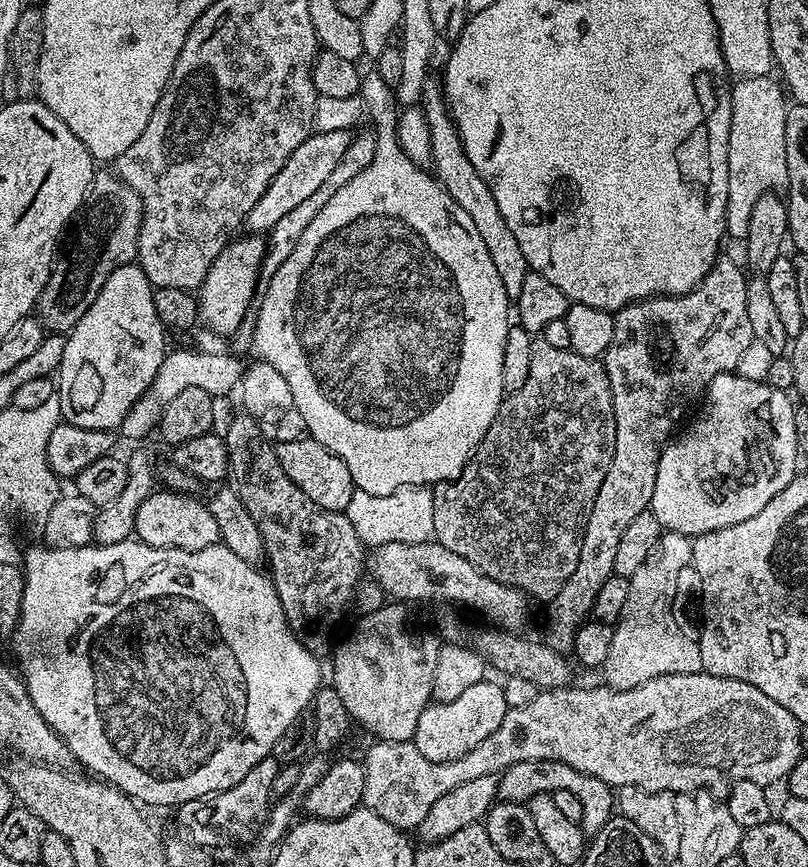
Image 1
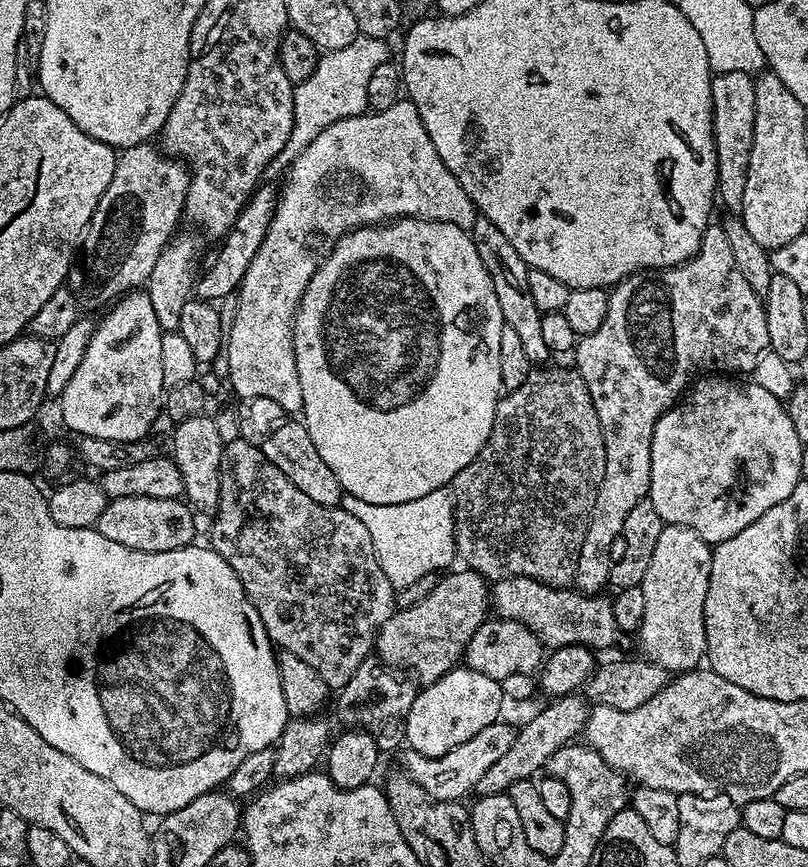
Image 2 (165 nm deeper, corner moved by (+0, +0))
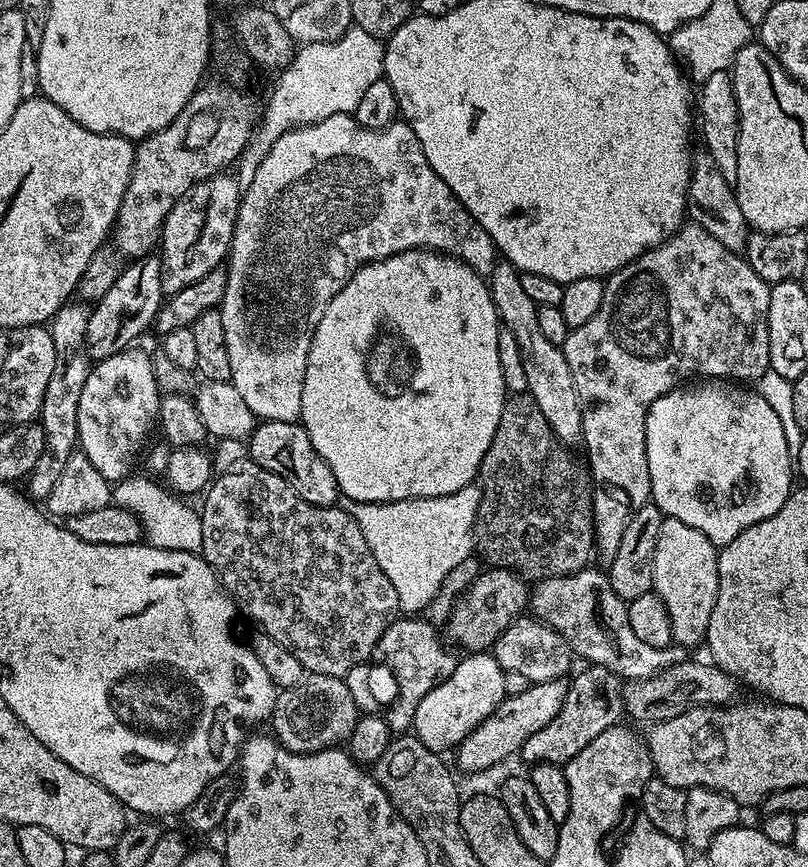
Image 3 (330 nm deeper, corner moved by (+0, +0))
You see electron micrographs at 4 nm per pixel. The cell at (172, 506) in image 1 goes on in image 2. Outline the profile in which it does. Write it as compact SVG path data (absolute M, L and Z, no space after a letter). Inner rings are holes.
M117 496L109 499L106 510L102 510L102 518L94 525L102 538L110 538L110 542L118 542L130 550L139 552L165 552L186 548L197 539L196 520L193 509L183 499L171 500L170 498L150 498L149 496Z

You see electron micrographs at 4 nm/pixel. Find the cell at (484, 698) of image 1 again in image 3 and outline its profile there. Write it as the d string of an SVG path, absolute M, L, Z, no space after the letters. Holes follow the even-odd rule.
M491 651L474 652L465 655L465 660L461 659L457 663L453 673L445 681L434 687L419 703L418 708L414 711L413 724L411 731L418 739L426 745L431 752L441 754L447 753L446 750L455 749L457 744L469 736L481 722L490 718L494 714L497 706L504 701L506 695L504 690L504 667L497 662L495 655Z

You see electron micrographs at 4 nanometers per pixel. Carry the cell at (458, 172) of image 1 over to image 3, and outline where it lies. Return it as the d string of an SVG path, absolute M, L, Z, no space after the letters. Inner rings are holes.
M507 262L497 263L490 277L492 301L500 316L503 327L514 334L514 342L518 342L518 350L522 350L522 367L526 369L527 395L534 398L538 410L542 410L542 418L550 426L557 440L565 446L581 443L582 410L578 390L574 386L574 374L570 366L566 366L564 349L559 344L549 342L538 326L538 305L530 302L526 289L522 287L520 272Z

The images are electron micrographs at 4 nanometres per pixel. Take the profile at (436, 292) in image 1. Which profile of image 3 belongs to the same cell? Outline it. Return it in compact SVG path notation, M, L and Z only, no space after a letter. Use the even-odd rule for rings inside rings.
M415 248L414 250L406 250L405 252L388 256L384 260L375 260L372 264L363 264L352 275L350 282L346 282L346 286L342 286L342 290L338 290L338 294L334 294L330 306L326 306L326 314L322 314L322 322L318 322L316 333L310 346L310 358L306 362L306 378L302 382L302 410L300 411L299 423L303 424L304 429L310 434L310 442L314 442L314 450L318 450L318 454L328 463L330 470L334 470L334 478L338 482L341 493L347 499L361 500L371 504L385 504L391 500L413 500L414 498L426 498L427 496L453 496L455 492L462 490L462 486L473 483L479 477L480 463L484 461L486 450L490 450L492 439L494 438L494 430L498 430L498 418L502 418L502 406L506 399L502 366L498 362L498 334L501 327L500 316L497 314L496 307L492 301L492 289L486 283L485 277L475 272L469 264L464 264L460 260L455 260L453 256L446 256L439 252Z

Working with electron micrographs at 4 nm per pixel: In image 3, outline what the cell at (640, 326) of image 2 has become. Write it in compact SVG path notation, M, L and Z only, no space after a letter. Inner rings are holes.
M688 222L677 228L676 233L668 240L663 240L656 248L644 252L636 260L631 260L624 268L619 268L611 276L607 277L604 285L604 297L602 306L598 306L598 314L590 318L590 322L585 322L583 326L571 329L566 342L562 345L566 366L574 374L574 386L578 390L580 399L580 409L582 410L582 448L588 451L588 468L592 471L592 480L600 487L600 496L593 495L592 501L592 521L594 523L594 548L604 559L610 562L614 554L618 554L618 546L622 542L622 534L626 534L626 526L630 526L630 518L634 509L642 504L649 503L652 494L652 483L650 482L650 466L646 458L646 418L650 406L662 398L670 389L677 387L685 378L691 374L695 368L709 368L711 375L716 378L724 378L736 368L736 372L741 376L739 379L744 382L755 382L760 379L760 375L769 371L770 362L770 330L768 329L768 311L770 310L770 285L754 270L748 261L739 252L726 250L718 238L710 238L702 226Z

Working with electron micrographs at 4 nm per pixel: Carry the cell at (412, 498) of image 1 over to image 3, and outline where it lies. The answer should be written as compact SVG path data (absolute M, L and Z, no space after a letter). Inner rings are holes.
M473 482L462 486L462 490L453 496L391 500L385 504L349 499L343 501L344 511L351 514L354 522L358 522L358 530L362 530L366 546L370 546L374 558L378 558L382 574L394 582L401 613L423 613L438 594L450 570L467 556L473 555L481 495L481 485Z

